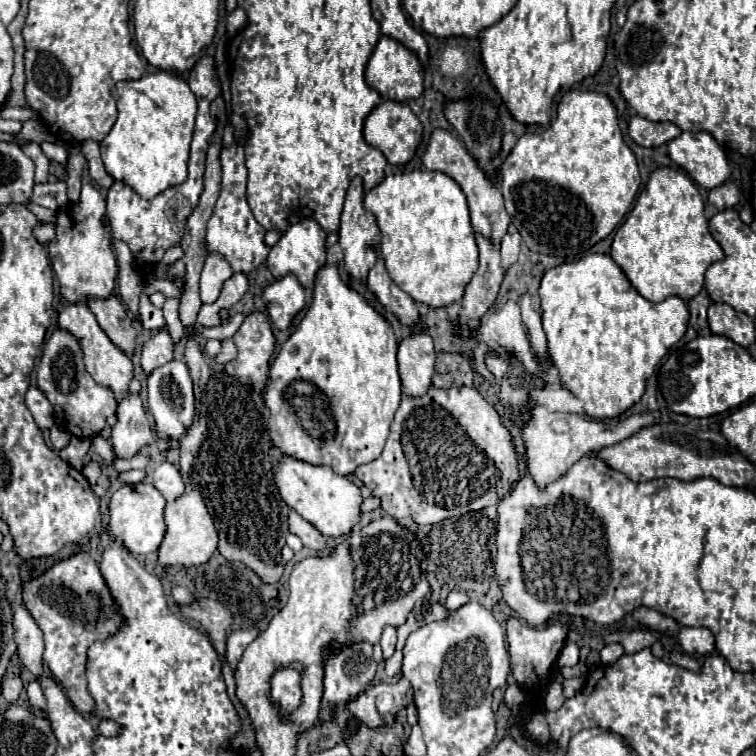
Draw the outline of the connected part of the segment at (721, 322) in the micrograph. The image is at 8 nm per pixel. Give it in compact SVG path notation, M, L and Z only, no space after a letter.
M713 302L709 306L709 328L713 334L727 336L743 348L747 348L755 342L753 320L745 312L733 310L729 304Z

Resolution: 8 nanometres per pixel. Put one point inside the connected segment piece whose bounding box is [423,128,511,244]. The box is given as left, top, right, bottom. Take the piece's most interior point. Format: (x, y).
(447, 154)

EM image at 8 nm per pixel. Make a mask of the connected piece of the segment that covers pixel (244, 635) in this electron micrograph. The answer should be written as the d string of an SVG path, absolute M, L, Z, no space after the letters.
M255 628L253 630L237 630L237 632L229 634L229 638L227 638L227 662L229 662L231 670L237 668L245 648L257 638L257 634L259 632Z

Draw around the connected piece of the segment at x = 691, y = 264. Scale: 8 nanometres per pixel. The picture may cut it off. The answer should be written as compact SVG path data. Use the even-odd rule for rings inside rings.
M659 168L649 176L645 190L615 232L611 244L611 258L645 300L661 302L673 294L681 300L691 300L703 288L705 270L725 258L723 248L707 228L703 208L703 198L687 174Z

